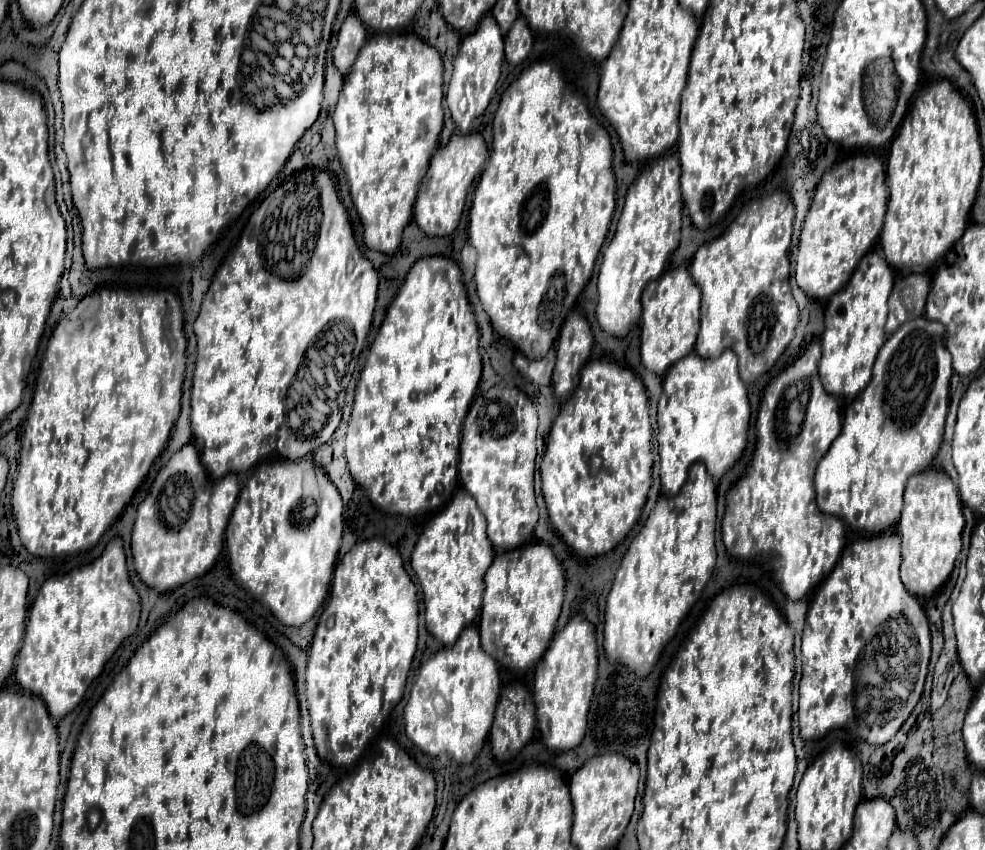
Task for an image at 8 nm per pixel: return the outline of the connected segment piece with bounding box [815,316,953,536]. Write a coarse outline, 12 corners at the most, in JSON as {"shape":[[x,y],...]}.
{"shape":[[921,316],[885,340],[817,466],[817,506],[867,536],[931,468],[951,354]]}

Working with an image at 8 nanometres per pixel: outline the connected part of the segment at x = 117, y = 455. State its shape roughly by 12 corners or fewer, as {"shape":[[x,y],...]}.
{"shape":[[101,288],[49,338],[13,514],[91,550],[179,416],[177,295]]}

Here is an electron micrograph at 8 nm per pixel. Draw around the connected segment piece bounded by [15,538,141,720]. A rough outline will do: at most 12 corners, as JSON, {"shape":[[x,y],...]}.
{"shape":[[123,542],[41,586],[17,684],[67,716],[141,602]]}

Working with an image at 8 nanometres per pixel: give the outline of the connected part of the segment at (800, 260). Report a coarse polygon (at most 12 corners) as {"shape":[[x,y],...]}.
{"shape":[[855,153],[825,172],[803,222],[795,280],[847,286],[881,234],[885,166]]}

